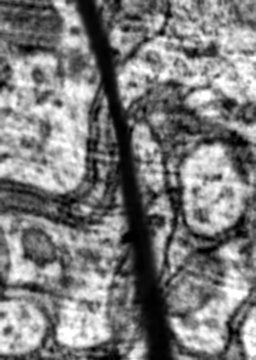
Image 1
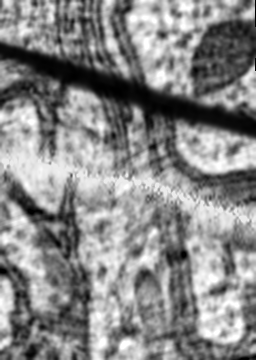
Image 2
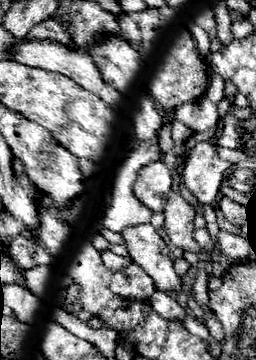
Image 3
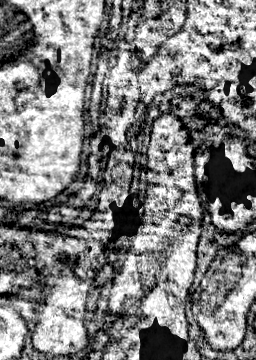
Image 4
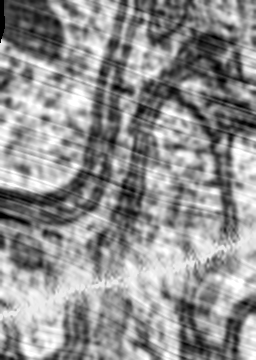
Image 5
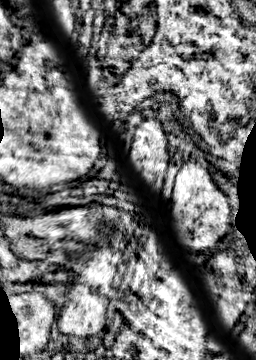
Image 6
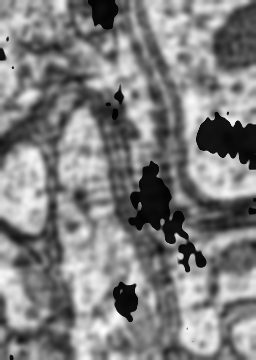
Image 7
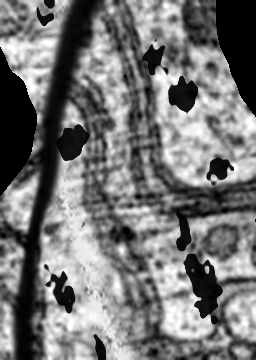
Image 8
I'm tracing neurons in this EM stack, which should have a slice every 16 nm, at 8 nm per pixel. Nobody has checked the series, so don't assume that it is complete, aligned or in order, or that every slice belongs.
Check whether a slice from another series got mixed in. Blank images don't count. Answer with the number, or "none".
3

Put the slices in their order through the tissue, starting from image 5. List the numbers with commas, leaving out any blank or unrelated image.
5, 2, 7, 8, 1, 4, 6

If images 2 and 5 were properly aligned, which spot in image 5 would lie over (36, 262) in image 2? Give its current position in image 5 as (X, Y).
(228, 291)

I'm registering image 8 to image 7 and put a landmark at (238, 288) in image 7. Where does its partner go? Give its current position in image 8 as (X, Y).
(226, 270)

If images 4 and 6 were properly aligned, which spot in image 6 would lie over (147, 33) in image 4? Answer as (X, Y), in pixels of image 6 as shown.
(119, 50)

